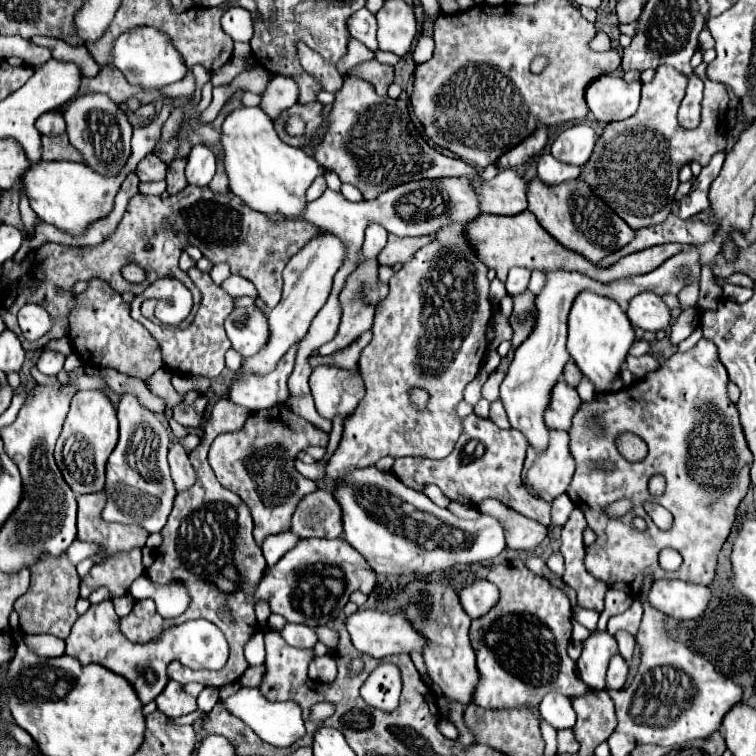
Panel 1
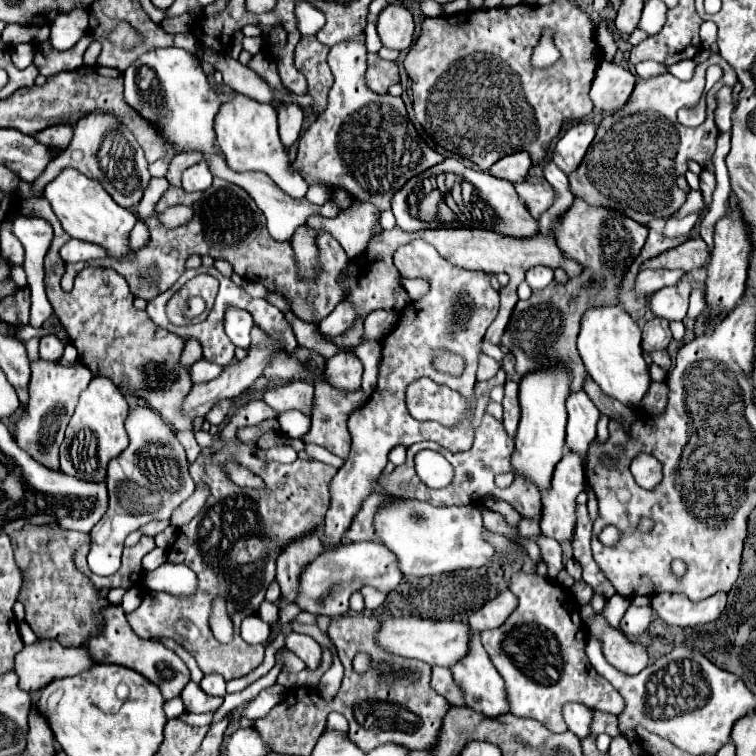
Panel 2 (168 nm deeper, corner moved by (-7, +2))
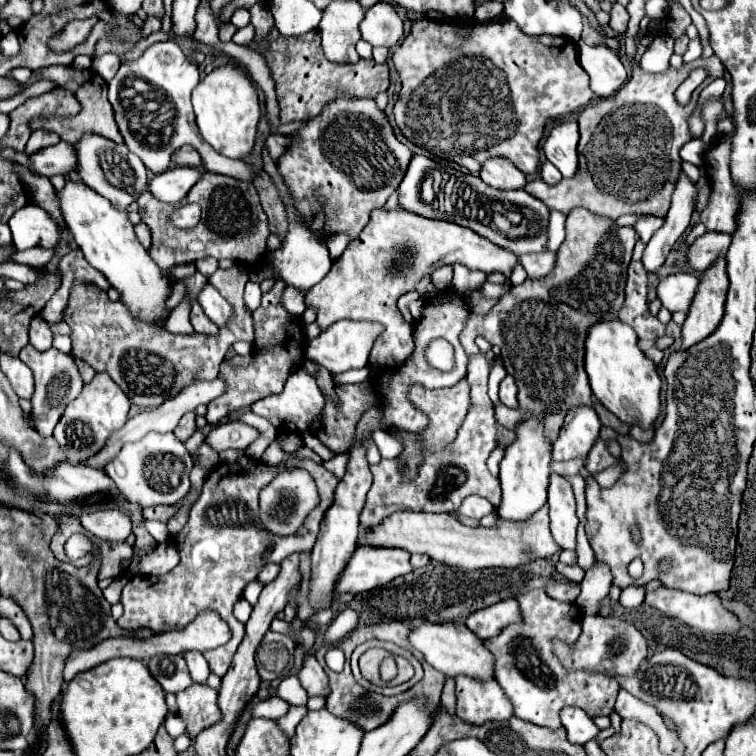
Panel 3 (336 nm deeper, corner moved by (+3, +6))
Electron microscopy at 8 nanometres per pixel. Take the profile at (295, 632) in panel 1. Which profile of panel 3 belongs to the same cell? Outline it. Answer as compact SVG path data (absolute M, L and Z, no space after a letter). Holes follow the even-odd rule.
M306 655L302 669L296 675L302 683L302 687L308 691L308 695L328 695L328 675L324 673L322 665L314 655Z

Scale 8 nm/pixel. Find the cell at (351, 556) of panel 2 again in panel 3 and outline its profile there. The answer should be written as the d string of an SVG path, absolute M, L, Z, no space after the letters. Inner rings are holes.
M358 543L334 585L332 597L338 599L342 593L358 595L364 591L372 591L374 587L386 585L392 579L410 571L412 565L408 551Z

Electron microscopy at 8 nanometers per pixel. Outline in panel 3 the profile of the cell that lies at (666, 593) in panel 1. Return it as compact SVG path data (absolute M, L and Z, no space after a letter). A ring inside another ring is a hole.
M658 587L654 593L646 593L646 603L704 633L734 633L740 627L738 617L722 607L716 593L694 595Z

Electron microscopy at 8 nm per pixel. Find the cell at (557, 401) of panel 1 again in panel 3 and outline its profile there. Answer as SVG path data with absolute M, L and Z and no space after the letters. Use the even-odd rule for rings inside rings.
M588 405L572 407L560 427L560 435L552 447L554 461L570 461L588 455L592 449L602 423L596 411Z

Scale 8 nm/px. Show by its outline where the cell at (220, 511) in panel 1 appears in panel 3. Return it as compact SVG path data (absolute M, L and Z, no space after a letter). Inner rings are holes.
M288 455L282 463L278 465L266 465L264 461L254 461L250 457L240 457L238 461L234 463L218 463L216 469L210 471L210 475L206 477L204 481L204 487L202 487L202 495L200 499L192 505L190 509L190 517L188 517L188 523L182 527L182 531L172 539L178 553L180 553L180 563L176 565L176 569L164 577L151 577L151 579L144 576L136 576L130 579L126 583L126 587L122 590L122 599L120 603L124 605L124 615L116 621L120 627L124 629L134 629L134 627L150 627L152 631L156 633L168 633L168 631L182 631L190 621L194 621L194 617L206 609L206 607L212 607L220 613L220 617L230 625L230 631L232 631L232 639L224 645L224 647L216 647L216 649L210 649L210 651L204 651L202 655L206 657L212 673L224 677L226 671L230 669L232 665L232 657L238 649L238 645L242 643L244 639L244 625L238 623L232 615L232 607L234 603L242 597L244 593L244 587L254 581L260 573L260 569L268 563L280 563L284 557L292 555L292 553L300 553L300 551L310 551L314 541L316 541L316 535L318 535L318 525L320 525L320 519L324 517L326 509L332 505L334 501L334 489L338 485L338 477L328 471L322 463L316 463L308 457L294 457L294 455ZM292 467L302 467L304 471L308 469L308 473L312 475L316 487L318 487L318 495L320 495L320 503L318 507L314 507L310 511L310 517L304 519L302 527L298 529L296 535L292 537L282 537L282 535L276 535L276 533L270 533L264 523L260 521L260 513L258 513L258 495L260 491L272 483L272 479L286 471L286 469L292 469Z

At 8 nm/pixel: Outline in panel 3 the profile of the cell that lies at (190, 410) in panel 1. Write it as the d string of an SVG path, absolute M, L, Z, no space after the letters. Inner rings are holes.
M276 281L276 285L268 293L262 295L260 307L252 313L252 317L254 317L254 335L256 335L252 365L246 367L246 369L230 369L226 365L220 367L224 377L228 377L228 389L226 389L224 397L218 397L216 401L212 401L212 405L208 405L208 413L206 413L208 423L216 425L230 411L248 407L254 401L258 401L260 397L280 393L280 389L284 387L284 381L288 379L288 375L298 369L300 357L304 353L304 329L300 327L300 319L290 317L280 305L280 295L282 295L284 287L286 285L280 285L280 281Z

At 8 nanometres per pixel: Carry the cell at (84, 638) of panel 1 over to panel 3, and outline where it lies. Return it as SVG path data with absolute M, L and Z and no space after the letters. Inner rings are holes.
M156 655L146 661L152 677L162 685L166 693L178 693L186 689L192 679L182 655Z

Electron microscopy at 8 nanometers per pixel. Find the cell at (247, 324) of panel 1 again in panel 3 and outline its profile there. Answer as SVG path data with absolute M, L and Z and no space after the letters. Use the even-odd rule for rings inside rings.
M210 283L202 289L202 293L198 295L198 301L200 301L204 313L208 315L208 319L212 323L216 323L220 329L232 321L232 317L234 317L232 305Z

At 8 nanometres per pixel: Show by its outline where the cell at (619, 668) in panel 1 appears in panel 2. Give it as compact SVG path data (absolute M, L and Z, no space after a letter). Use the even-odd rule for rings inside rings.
M602 615L590 617L590 635L602 643L606 661L626 675L636 675L648 665L648 653L642 643L630 641L620 629L610 627Z

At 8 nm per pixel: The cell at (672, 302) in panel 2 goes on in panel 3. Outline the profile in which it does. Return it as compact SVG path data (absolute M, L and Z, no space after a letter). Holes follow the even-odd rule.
M684 271L682 273L672 273L658 283L656 295L670 313L688 311L688 305L694 297L696 285L698 285L696 275L684 273Z

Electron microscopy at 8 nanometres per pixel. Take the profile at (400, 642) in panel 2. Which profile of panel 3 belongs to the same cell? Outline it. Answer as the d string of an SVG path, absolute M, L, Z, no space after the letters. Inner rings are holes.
M420 623L418 627L410 629L408 635L410 645L420 651L428 665L442 671L446 677L470 675L476 679L490 679L492 677L492 655L484 649L484 643L466 629L464 623Z

